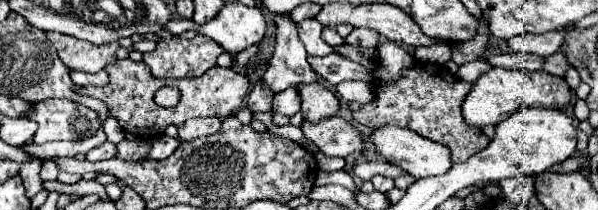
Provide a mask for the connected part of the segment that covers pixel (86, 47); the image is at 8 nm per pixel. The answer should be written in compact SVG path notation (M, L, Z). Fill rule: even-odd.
M46 32L54 48L58 50L60 60L70 68L70 70L82 70L88 74L94 74L102 70L106 64L114 62L116 56L114 52L118 50L116 42L94 46L90 42L82 42L78 38L66 38L66 34L50 34Z

